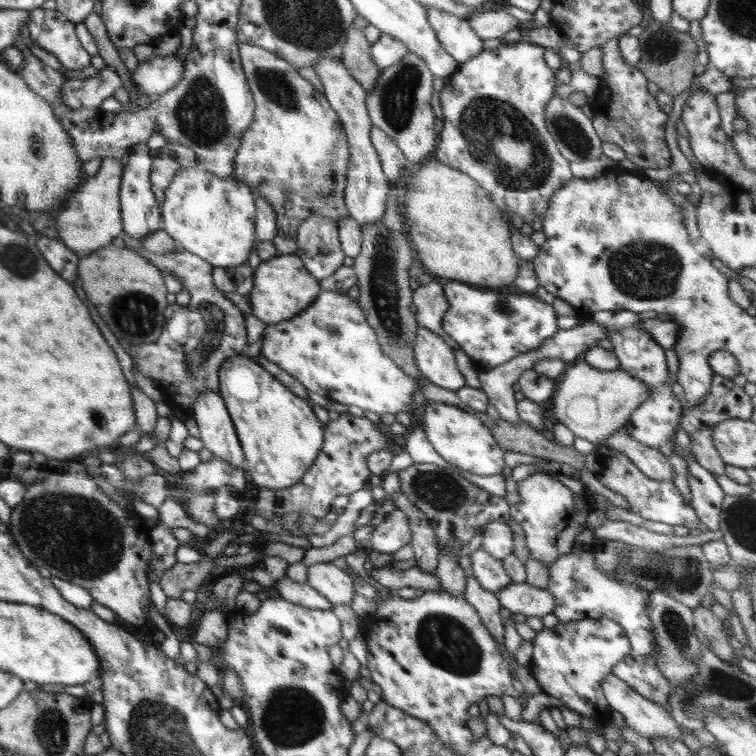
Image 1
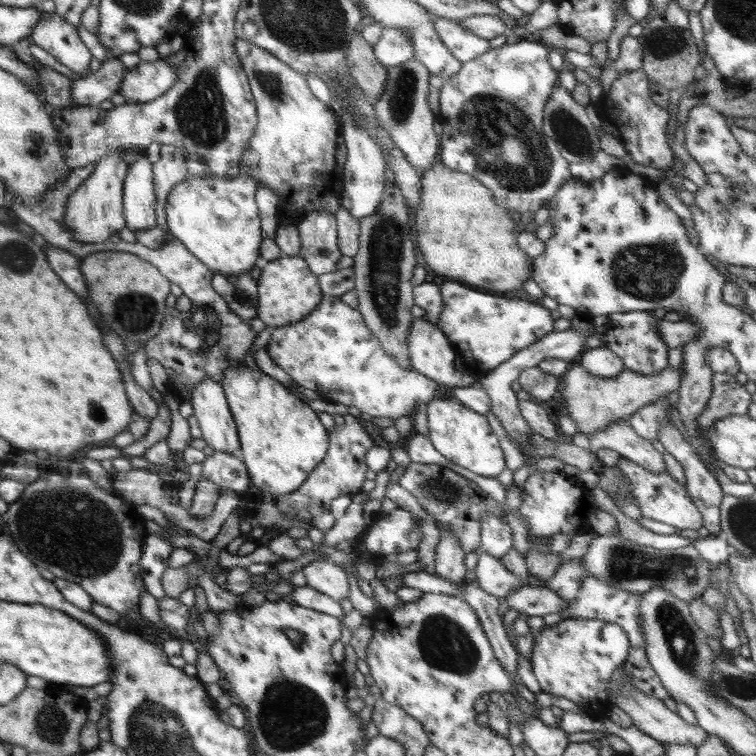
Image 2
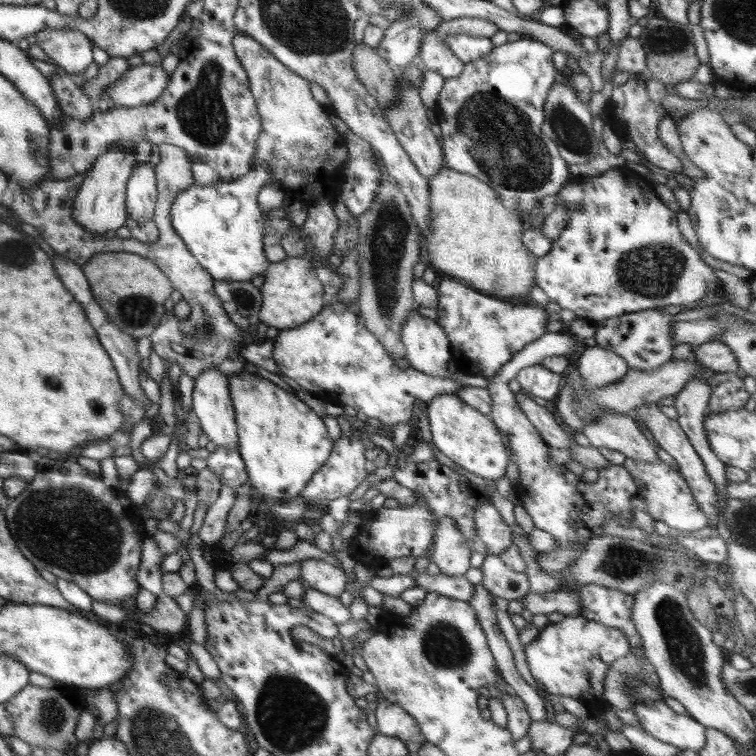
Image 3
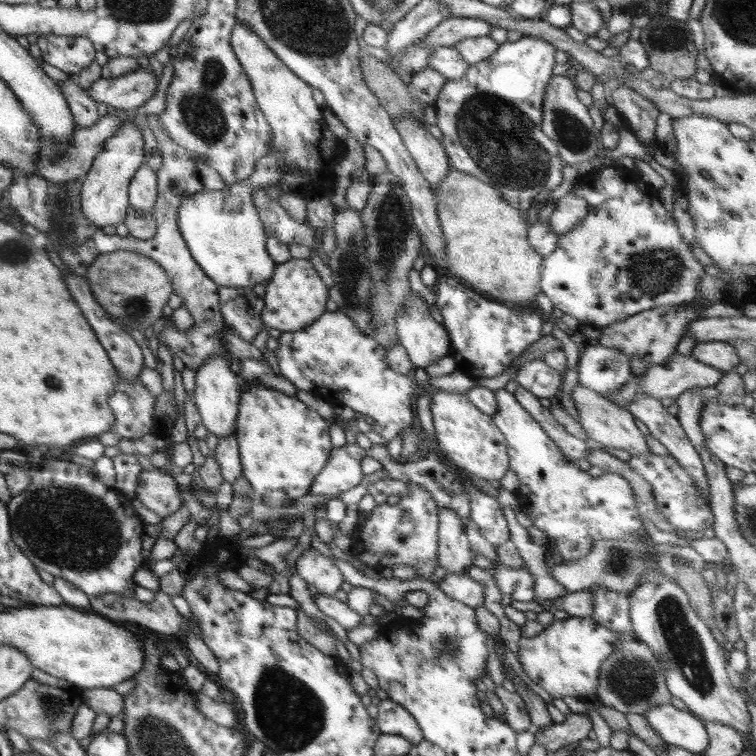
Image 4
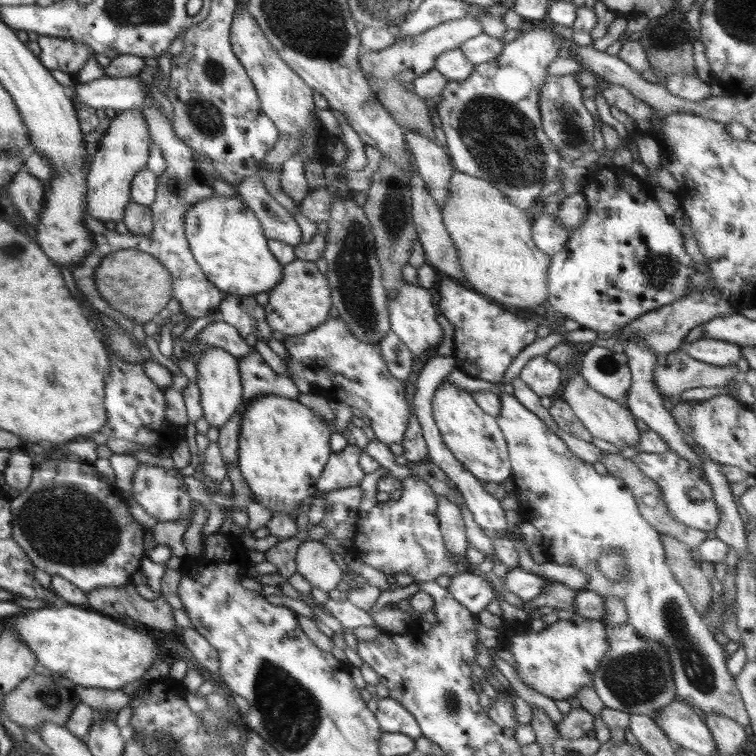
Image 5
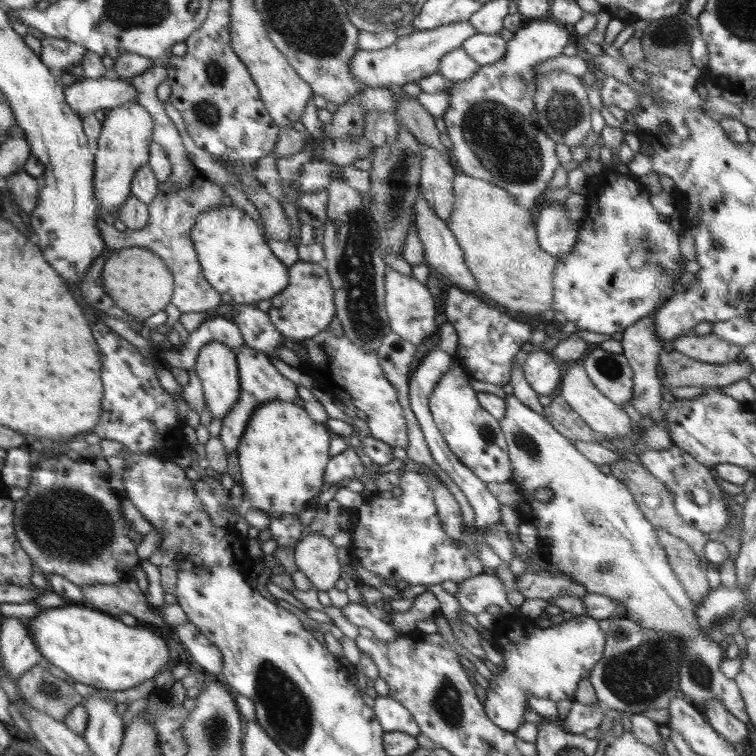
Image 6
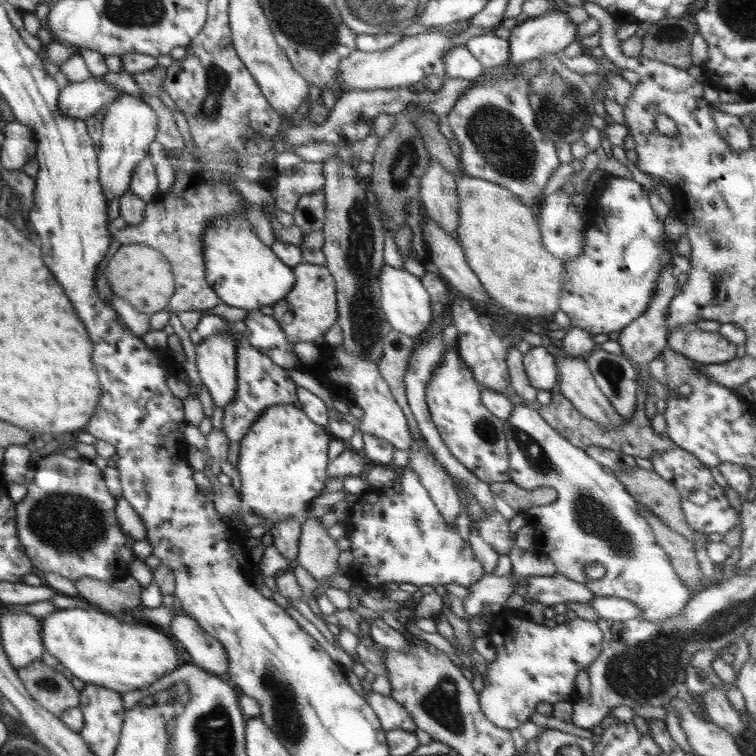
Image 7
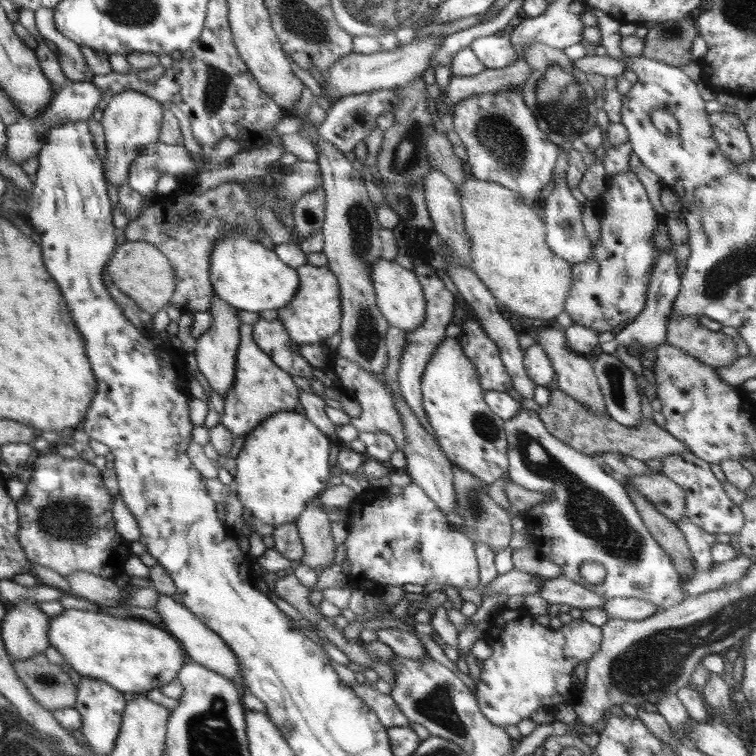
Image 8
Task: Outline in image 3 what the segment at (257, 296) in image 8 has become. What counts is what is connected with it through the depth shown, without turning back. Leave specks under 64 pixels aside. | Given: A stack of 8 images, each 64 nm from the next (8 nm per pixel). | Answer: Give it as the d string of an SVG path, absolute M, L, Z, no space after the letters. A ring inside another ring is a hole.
M265 162L257 166L245 176L226 182L221 179L207 186L193 185L178 192L170 206L170 221L174 231L186 243L192 256L196 258L214 280L222 282L248 282L255 276L262 276L268 270L269 260L264 255L264 237L266 224L258 206L257 196L262 186L270 185L273 181L269 165Z

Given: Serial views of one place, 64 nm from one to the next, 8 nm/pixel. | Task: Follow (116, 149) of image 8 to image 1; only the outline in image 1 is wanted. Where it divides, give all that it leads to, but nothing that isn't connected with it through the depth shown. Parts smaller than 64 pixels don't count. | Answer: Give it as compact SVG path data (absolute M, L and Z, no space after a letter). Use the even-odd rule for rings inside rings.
M105 157L100 162L100 170L88 177L70 197L66 207L56 216L56 231L62 244L81 258L95 250L111 246L114 238L122 236L123 222L120 210L120 182L124 164L115 157Z

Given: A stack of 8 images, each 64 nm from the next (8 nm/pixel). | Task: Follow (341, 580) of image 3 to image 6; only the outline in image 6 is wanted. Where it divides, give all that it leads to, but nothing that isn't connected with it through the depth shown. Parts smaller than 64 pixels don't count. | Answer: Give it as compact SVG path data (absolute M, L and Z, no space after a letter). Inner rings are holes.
M310 532L295 546L295 564L318 591L331 590L341 577L337 547L321 532Z

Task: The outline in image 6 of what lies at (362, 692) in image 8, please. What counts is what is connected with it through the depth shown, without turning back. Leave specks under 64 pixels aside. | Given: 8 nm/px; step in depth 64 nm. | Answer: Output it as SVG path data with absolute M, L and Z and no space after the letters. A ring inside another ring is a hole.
M378 695L373 711L385 732L400 731L415 737L420 733L419 726L410 711L395 698Z

